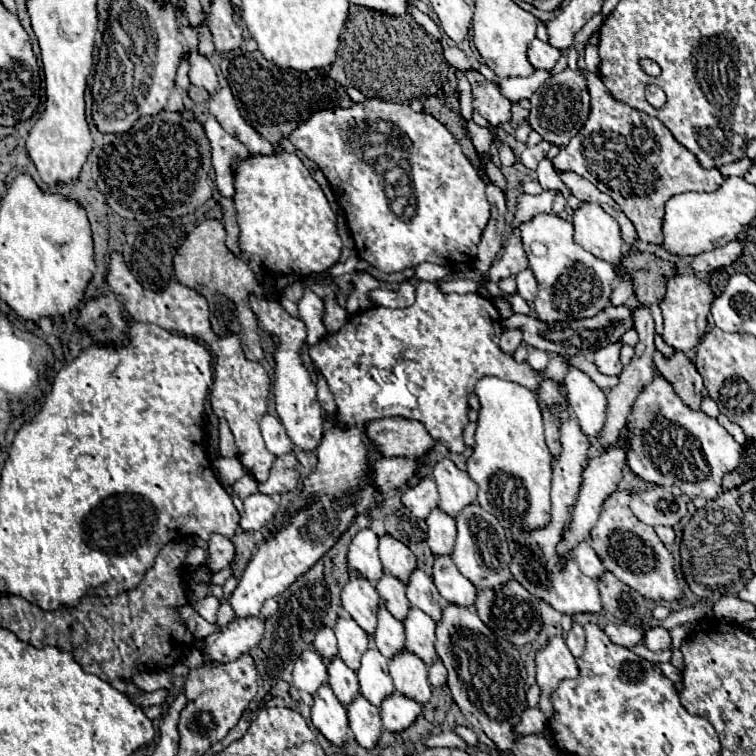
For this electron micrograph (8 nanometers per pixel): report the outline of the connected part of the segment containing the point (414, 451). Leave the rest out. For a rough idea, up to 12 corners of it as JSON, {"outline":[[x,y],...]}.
{"outline":[[419,420],[369,422],[381,456],[421,458],[437,444]]}

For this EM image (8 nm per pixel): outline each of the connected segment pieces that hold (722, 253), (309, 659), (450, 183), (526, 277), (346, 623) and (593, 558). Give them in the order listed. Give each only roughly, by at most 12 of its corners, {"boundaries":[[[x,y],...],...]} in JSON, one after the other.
{"boundaries":[[[731,242],[691,258],[695,272],[713,272],[741,256]],[[305,650],[293,668],[297,690],[315,694],[327,682],[327,666]],[[369,98],[289,140],[391,274],[475,260],[491,208],[451,132]],[[529,268],[519,272],[517,294],[531,304],[537,280]],[[339,618],[339,658],[357,672],[369,648],[367,632],[353,618]],[[581,542],[573,550],[583,574],[605,574],[599,556]]]}

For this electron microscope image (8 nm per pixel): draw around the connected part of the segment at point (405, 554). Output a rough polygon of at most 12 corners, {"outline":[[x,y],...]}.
{"outline":[[393,536],[379,538],[385,574],[407,584],[415,554]]}

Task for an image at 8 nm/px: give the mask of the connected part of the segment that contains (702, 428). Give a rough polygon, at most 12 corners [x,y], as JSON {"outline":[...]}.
{"outline":[[663,376],[629,420],[627,466],[717,498],[741,446]]}

